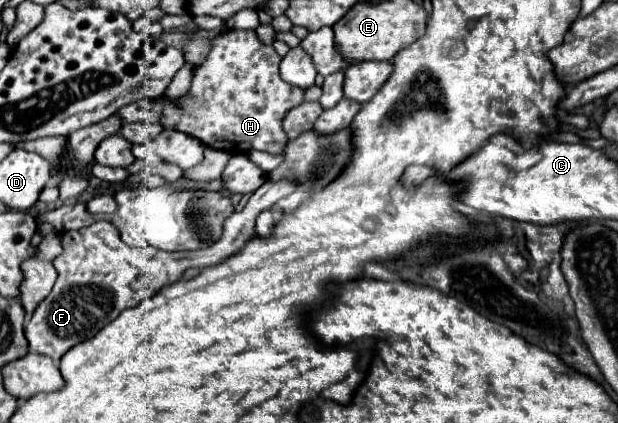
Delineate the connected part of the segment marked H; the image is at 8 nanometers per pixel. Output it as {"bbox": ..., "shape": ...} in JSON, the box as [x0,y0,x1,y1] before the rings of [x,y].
{"bbox":[161,30,303,154],"shape":[[[229,30],[215,38],[207,60],[193,68],[189,94],[179,100],[163,100],[165,118],[161,124],[231,154],[247,154],[249,150],[283,152],[287,136],[281,120],[293,106],[303,102],[303,90],[281,80],[279,62],[281,56],[273,46],[263,46],[255,30]]]}

